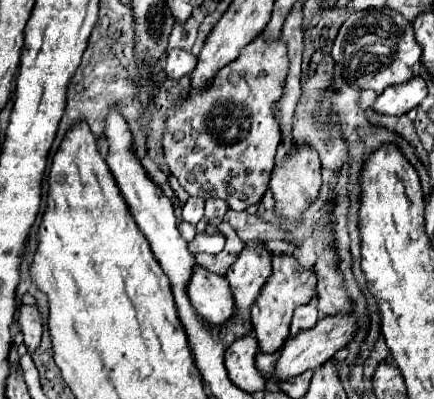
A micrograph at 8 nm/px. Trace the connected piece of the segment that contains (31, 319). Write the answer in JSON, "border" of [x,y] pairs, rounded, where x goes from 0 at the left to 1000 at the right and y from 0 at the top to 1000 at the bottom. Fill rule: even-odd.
{"border":[[[48,764],[44,769],[44,799],[39,799],[48,835],[53,835],[53,855],[62,865],[67,880],[85,875],[90,855],[94,855],[94,825],[99,825],[99,805],[94,789],[85,779],[85,769],[76,764]]]}

